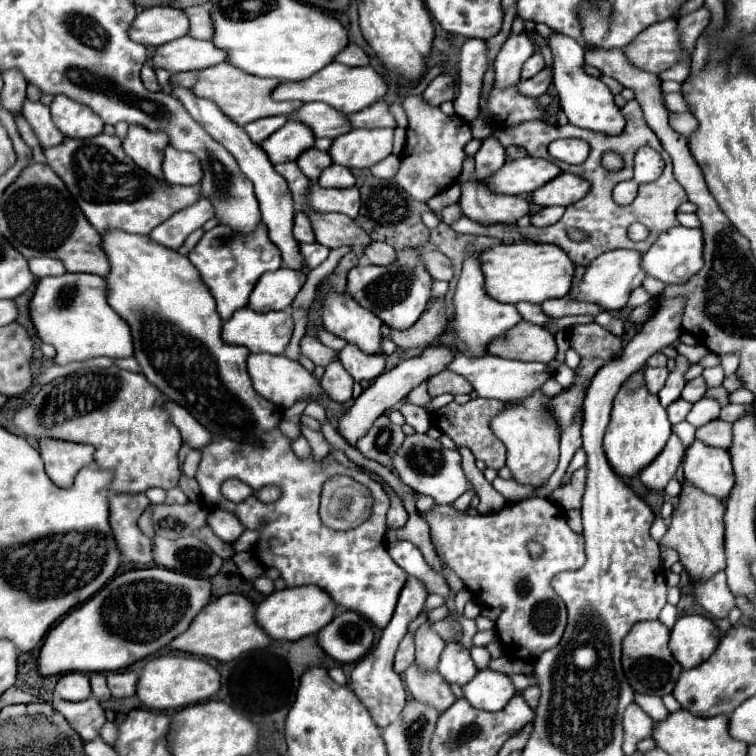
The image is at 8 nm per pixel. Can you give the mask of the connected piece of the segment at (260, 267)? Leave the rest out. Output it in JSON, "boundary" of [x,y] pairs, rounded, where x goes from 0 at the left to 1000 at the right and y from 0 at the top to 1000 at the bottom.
{"boundary":[[[287,296],[284,302],[274,304],[261,325],[250,333],[250,344],[263,357],[266,370],[276,378],[282,394],[287,397],[292,423],[303,423],[311,410],[327,405],[329,389],[343,365],[356,357],[369,357],[374,347],[369,328],[353,312],[351,296],[340,296],[340,302],[332,307],[313,307],[300,296]]]}

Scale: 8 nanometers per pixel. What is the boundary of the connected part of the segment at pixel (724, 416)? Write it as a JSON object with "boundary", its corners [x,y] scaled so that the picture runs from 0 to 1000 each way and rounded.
{"boundary":[[[962,534],[956,542],[954,542],[954,556],[962,556],[962,558],[975,558],[983,545],[991,545],[991,542],[999,542],[999,537],[993,534]]]}

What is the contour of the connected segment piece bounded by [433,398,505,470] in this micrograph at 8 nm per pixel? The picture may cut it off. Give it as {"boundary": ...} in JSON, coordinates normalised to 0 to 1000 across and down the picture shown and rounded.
{"boundary":[[[628,526],[620,529],[618,534],[607,537],[602,532],[581,540],[573,548],[573,561],[583,563],[583,571],[589,571],[594,579],[599,579],[599,585],[604,590],[615,590],[620,593],[631,608],[639,608],[644,614],[644,619],[652,622],[663,622],[668,616],[668,593],[665,587],[652,577],[649,566],[647,566],[647,556],[655,545],[660,545],[665,540],[665,534],[660,529],[649,529],[649,526]]]}

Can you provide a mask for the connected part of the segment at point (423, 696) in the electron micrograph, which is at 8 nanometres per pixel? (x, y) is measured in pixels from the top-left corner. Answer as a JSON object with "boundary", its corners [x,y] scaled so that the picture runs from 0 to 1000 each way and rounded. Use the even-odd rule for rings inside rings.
{"boundary":[[[549,878],[536,886],[536,905],[552,929],[575,937],[578,942],[589,942],[604,926],[594,905],[583,899],[578,889],[573,889],[573,894],[554,894]]]}

